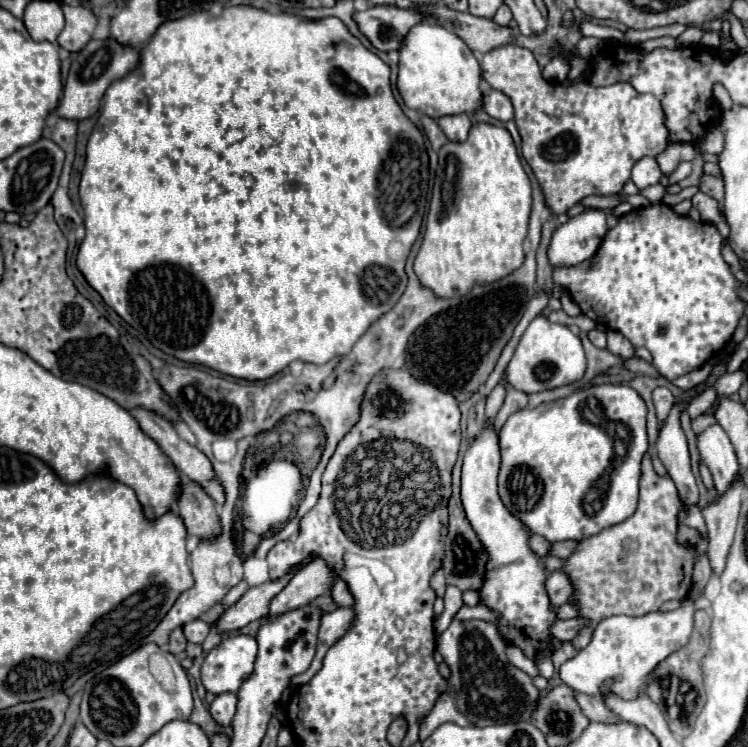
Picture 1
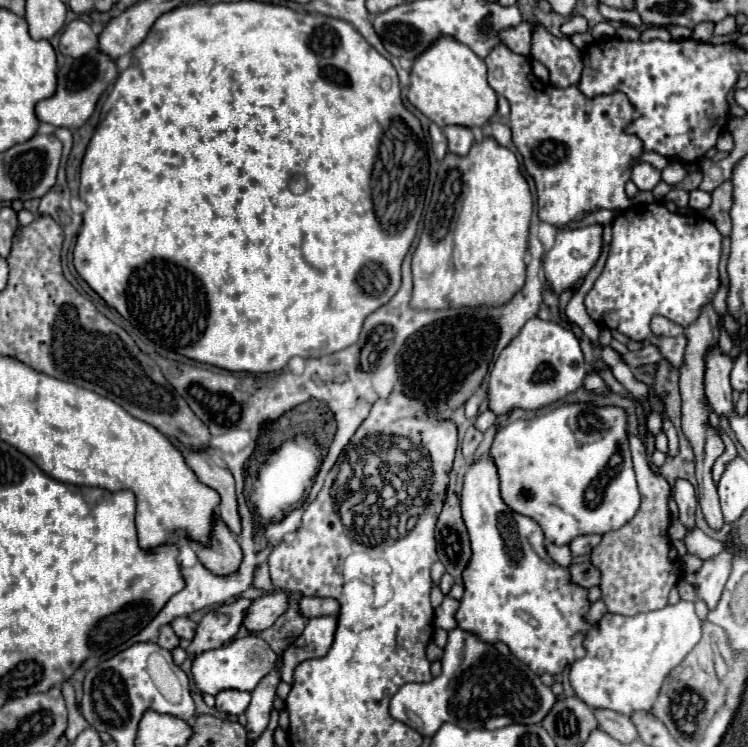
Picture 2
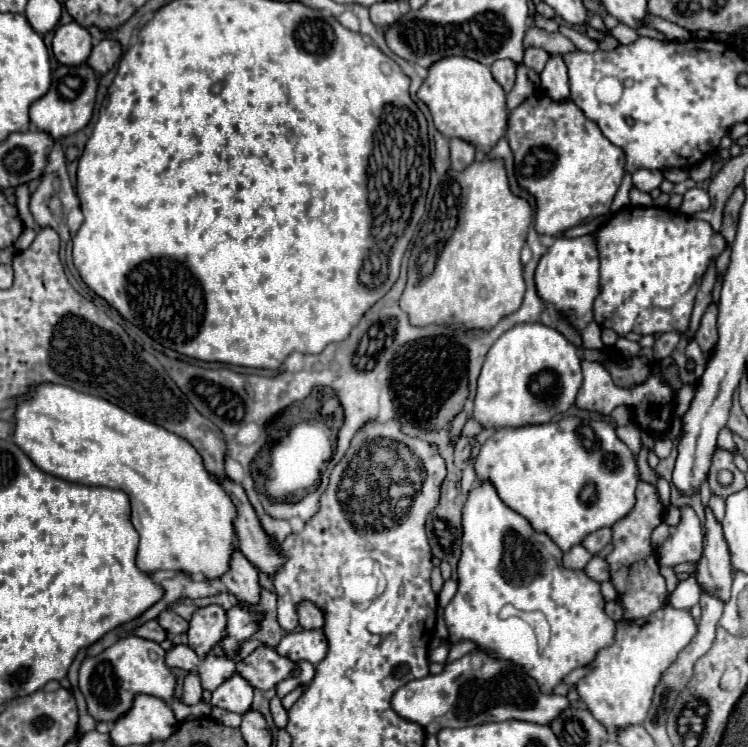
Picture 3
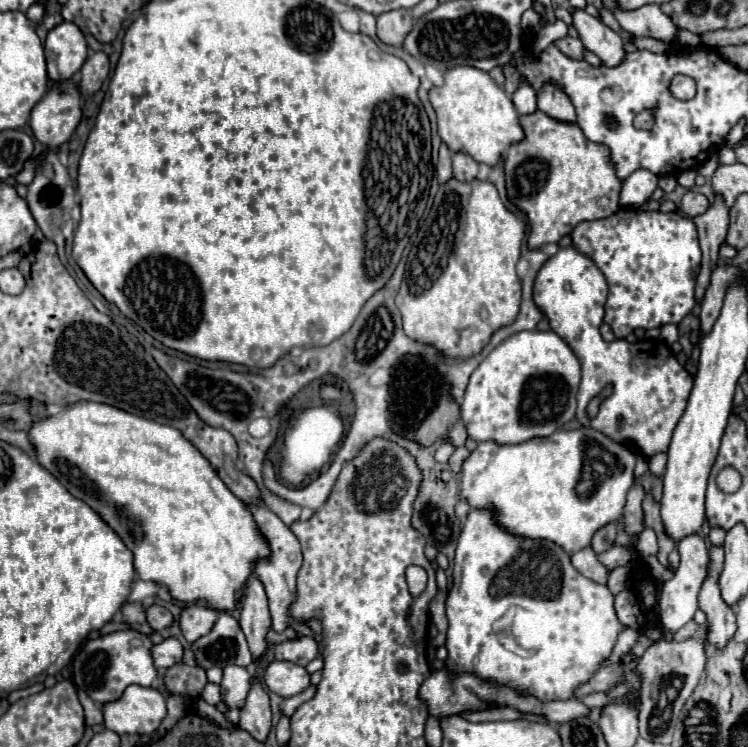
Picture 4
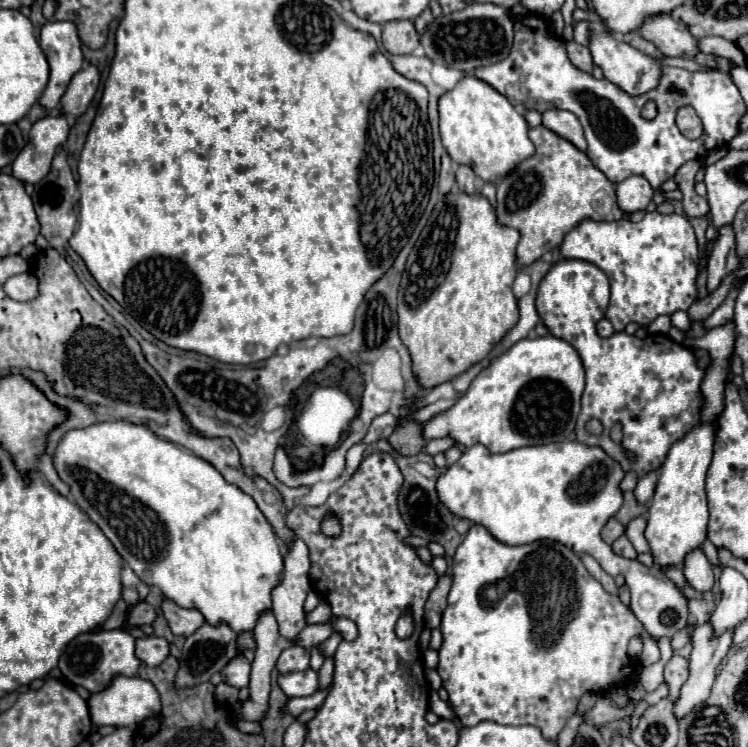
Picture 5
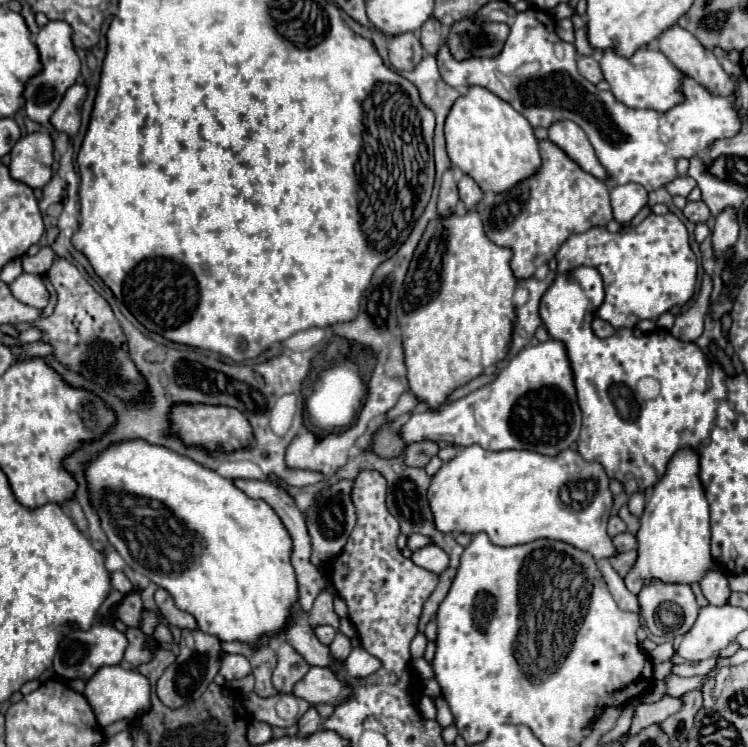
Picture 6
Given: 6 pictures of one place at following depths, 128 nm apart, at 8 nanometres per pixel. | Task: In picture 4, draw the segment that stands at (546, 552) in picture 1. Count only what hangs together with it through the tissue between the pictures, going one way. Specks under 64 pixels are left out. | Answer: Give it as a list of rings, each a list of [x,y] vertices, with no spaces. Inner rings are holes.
[[[584,548],[576,554],[572,554],[572,564],[590,580],[598,584],[608,582],[608,568],[598,560],[598,554],[592,548]]]

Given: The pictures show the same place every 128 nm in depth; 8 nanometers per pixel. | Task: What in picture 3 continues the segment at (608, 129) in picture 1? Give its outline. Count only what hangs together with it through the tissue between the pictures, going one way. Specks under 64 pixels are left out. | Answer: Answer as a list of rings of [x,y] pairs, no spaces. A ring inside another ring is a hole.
[[[496,60],[496,64],[492,64],[490,70],[496,82],[504,88],[504,92],[510,92],[516,80],[516,64],[512,60]],[[536,90],[524,104],[510,112],[508,144],[514,154],[514,176],[522,190],[536,198],[536,232],[548,236],[560,236],[572,226],[590,224],[600,216],[610,214],[610,206],[614,194],[624,176],[624,152],[616,148],[602,132],[592,124],[580,108],[566,100],[564,104],[556,104],[544,96],[542,90]]]

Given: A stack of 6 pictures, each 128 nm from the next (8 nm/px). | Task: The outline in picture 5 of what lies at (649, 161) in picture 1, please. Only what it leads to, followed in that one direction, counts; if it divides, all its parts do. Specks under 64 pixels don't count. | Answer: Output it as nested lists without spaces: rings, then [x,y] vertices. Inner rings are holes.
[[[630,176],[628,180],[616,184],[618,206],[624,214],[634,214],[644,210],[652,200],[652,194],[654,190],[650,188],[648,180],[644,180],[642,176]]]

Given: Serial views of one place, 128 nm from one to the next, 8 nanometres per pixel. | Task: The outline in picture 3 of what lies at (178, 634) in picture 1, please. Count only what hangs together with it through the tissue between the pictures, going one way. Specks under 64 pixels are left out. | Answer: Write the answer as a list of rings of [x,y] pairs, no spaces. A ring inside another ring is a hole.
[[[148,620],[146,624],[138,626],[138,628],[134,630],[134,634],[140,636],[140,638],[146,638],[146,640],[154,640],[154,642],[162,642],[162,640],[166,638],[166,632],[158,626],[156,620]]]

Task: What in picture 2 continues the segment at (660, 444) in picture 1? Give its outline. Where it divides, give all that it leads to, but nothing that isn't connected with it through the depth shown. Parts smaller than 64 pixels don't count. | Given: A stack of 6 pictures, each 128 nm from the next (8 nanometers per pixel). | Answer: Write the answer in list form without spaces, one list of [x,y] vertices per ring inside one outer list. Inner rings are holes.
[[[664,420],[666,422],[666,436],[668,436],[668,454],[676,454],[678,452],[678,434],[676,434],[676,428],[672,426],[670,420]],[[678,480],[674,486],[674,500],[678,504],[678,520],[684,524],[684,528],[694,530],[696,528],[696,506],[698,506],[698,498],[696,492],[692,488],[690,482],[686,480]]]

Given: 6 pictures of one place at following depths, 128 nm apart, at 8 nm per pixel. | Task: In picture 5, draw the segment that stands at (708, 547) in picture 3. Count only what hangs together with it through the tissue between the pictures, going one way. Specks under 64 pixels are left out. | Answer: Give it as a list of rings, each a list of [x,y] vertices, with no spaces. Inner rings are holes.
[[[704,624],[694,632],[692,644],[694,650],[690,656],[690,676],[680,688],[680,694],[674,702],[674,716],[678,722],[698,704],[704,704],[710,696],[716,678],[716,666],[730,650],[732,632],[726,632],[724,636],[712,640],[712,630],[708,628],[708,624]]]

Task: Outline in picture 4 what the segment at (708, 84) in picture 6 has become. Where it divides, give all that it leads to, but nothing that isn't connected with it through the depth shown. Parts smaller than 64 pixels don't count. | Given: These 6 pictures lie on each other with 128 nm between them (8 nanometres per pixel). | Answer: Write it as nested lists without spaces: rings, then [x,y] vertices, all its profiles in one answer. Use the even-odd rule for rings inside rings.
[[[646,4],[636,12],[614,10],[614,16],[620,22],[620,26],[636,38],[656,38],[666,44],[678,40],[680,28],[670,20],[670,16],[662,12],[658,4]]]

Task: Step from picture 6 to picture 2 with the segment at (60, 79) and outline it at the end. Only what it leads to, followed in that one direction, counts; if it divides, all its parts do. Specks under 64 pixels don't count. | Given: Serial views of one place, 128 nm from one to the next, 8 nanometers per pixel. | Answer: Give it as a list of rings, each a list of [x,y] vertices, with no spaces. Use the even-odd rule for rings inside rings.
[[[76,18],[76,20],[72,20],[72,22],[62,30],[58,50],[60,50],[64,56],[80,58],[80,56],[86,56],[94,46],[98,46],[98,36],[94,36],[90,24],[86,24],[84,20]]]

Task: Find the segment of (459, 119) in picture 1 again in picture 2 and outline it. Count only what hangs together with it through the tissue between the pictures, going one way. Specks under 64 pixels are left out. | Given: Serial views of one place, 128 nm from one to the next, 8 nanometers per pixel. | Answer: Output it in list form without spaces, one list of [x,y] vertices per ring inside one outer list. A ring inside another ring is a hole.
[[[448,126],[448,128],[444,128],[444,134],[446,134],[446,138],[448,138],[450,154],[466,156],[468,150],[472,148],[472,144],[474,144],[474,136],[472,136],[472,130],[470,130],[470,128]]]

